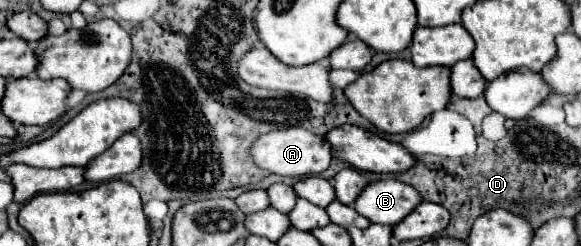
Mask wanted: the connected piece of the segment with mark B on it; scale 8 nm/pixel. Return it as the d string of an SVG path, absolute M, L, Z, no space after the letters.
M383 178L383 180L369 182L353 202L353 208L369 222L395 226L419 202L421 196L415 192L415 188L393 178Z

